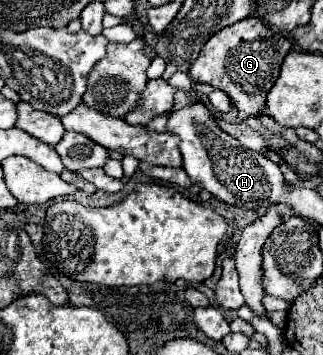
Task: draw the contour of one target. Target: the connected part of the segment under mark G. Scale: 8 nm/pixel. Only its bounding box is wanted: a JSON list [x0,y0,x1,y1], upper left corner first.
[189,16,291,114]

